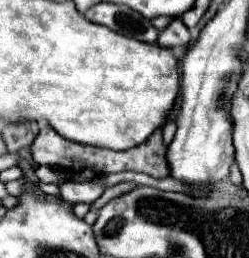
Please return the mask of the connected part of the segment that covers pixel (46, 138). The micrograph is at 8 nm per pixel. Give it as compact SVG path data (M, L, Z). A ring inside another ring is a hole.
M43 127L39 135L35 137L31 145L31 155L37 165L47 165L55 167L67 175L77 175L85 169L91 169L95 175L109 175L109 173L121 173L121 171L137 171L137 173L147 173L155 179L165 179L169 177L169 163L167 163L167 147L163 145L161 129L157 129L145 143L127 149L127 151L111 151L103 147L93 147L93 145L79 145L75 141L69 141L61 137L53 127Z

